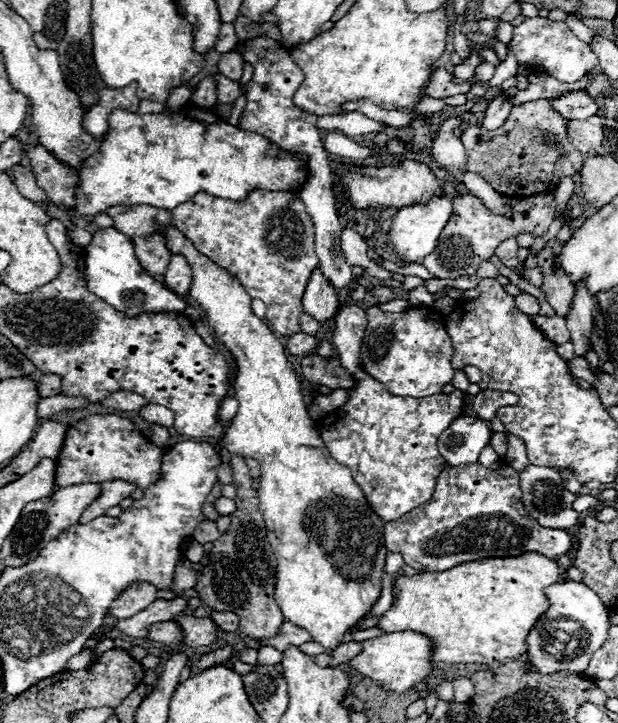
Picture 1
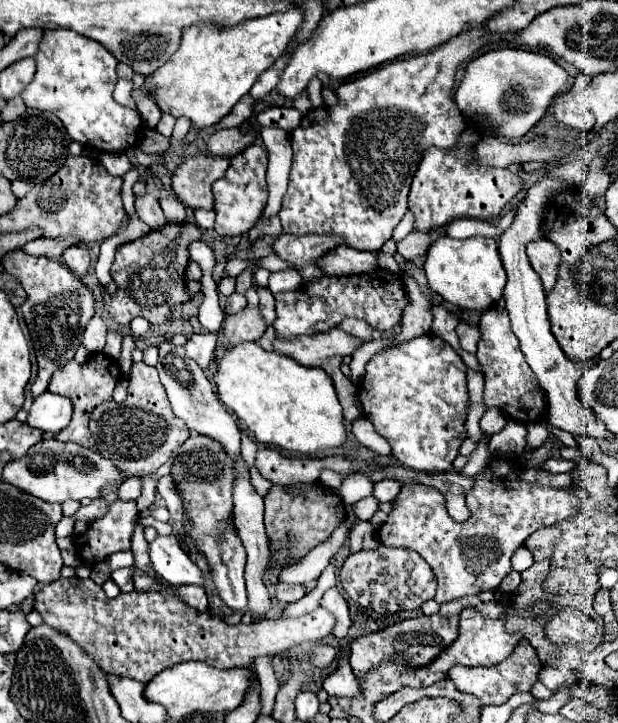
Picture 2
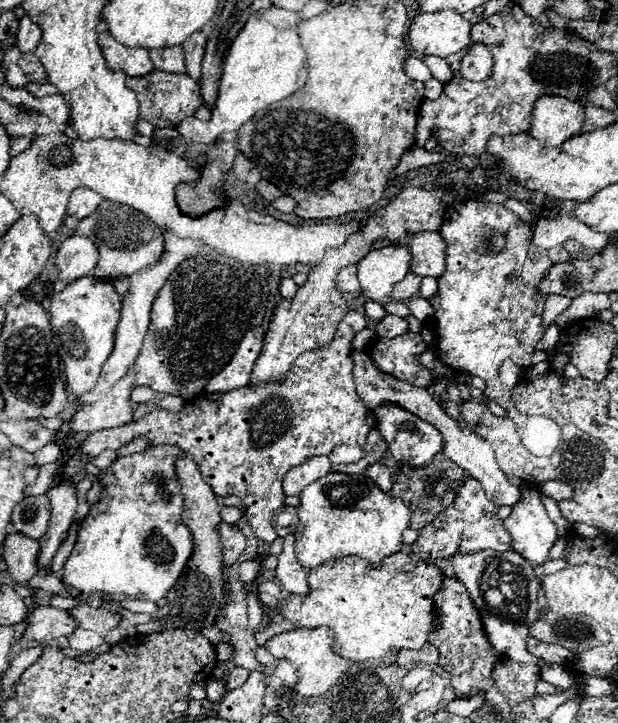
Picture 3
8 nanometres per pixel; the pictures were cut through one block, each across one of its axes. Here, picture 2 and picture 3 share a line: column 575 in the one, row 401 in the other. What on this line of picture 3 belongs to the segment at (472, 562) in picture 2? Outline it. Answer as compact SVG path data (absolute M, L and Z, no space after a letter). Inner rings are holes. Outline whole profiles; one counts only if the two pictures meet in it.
M464 202L456 204L450 220L442 224L440 236L446 240L446 270L436 280L436 294L428 298L432 306L432 318L436 322L438 332L438 352L442 354L442 360L451 368L464 373L478 376L484 380L484 398L500 404L506 412L514 412L514 400L512 392L500 392L500 380L498 380L498 368L500 364L510 358L518 368L532 368L532 354L538 346L538 342L544 338L544 326L542 326L542 312L544 302L548 296L538 292L538 284L544 280L548 270L552 268L552 262L548 254L542 250L542 254L530 246L532 244L532 230L528 224L524 224L514 212L510 212L504 206L498 204L484 204L484 202ZM496 232L504 232L504 238L508 244L500 248L500 252L492 252L492 248L486 246Z

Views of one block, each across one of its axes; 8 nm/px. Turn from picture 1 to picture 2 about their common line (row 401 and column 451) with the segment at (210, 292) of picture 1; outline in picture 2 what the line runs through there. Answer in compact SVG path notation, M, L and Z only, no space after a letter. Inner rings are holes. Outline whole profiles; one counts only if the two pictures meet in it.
M442 236L428 248L424 270L428 284L436 294L466 310L488 310L496 306L506 286L506 272L502 268L498 244L492 238L472 236L466 240L456 240Z

